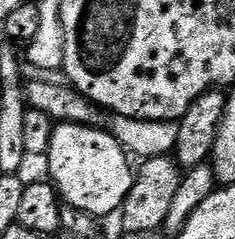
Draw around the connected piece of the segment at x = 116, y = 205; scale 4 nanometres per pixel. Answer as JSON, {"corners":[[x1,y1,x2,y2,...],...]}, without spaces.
{"corners":[[60,123,54,128,45,154,47,167,51,170,49,179,55,184,60,200,92,217,114,216,122,208,135,180,128,152,110,130,103,130,76,123]]}

